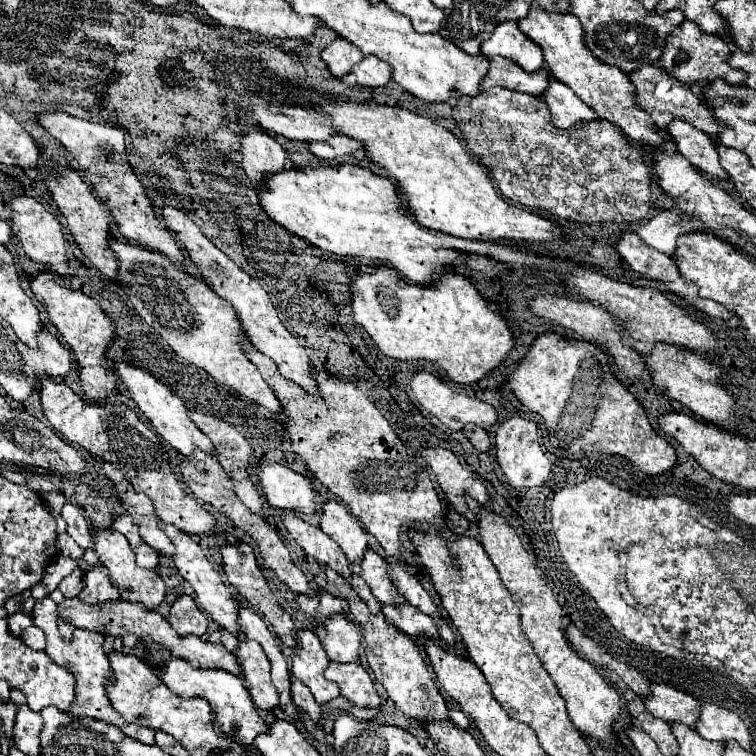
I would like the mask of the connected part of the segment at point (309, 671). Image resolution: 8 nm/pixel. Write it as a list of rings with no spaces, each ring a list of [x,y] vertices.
[[[310,629],[298,631],[298,647],[292,657],[292,673],[302,683],[306,683],[320,705],[340,695],[338,685],[324,679],[324,669],[328,667],[328,663],[330,659],[322,649],[320,639]]]

